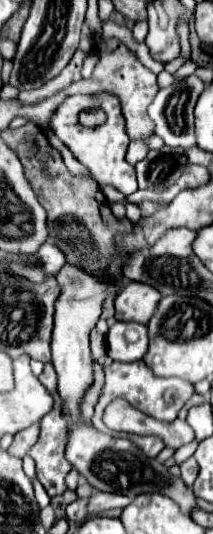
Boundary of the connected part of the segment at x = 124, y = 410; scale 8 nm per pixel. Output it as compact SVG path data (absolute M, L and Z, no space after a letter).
M122 399L112 401L104 411L104 423L112 431L144 435L144 413L138 413L132 405Z

